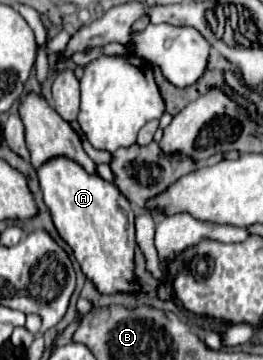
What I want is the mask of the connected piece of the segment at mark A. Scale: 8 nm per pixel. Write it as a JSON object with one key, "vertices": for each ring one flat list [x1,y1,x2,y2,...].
{"vertices":[[52,157,36,173,54,225,72,247,84,275,94,281,100,293,138,291,134,285,134,211,120,189,98,175,86,173,70,157]]}

